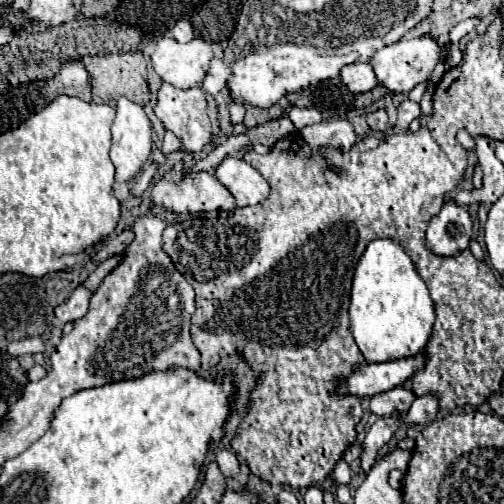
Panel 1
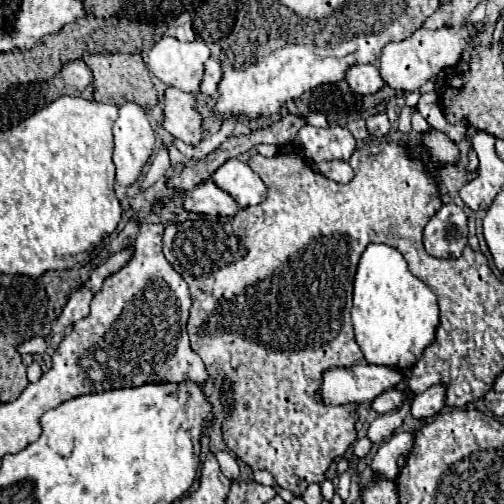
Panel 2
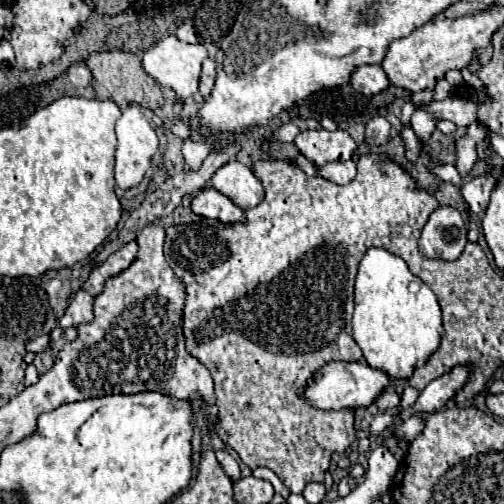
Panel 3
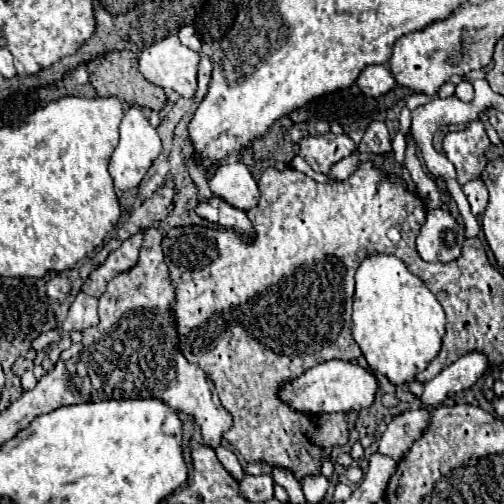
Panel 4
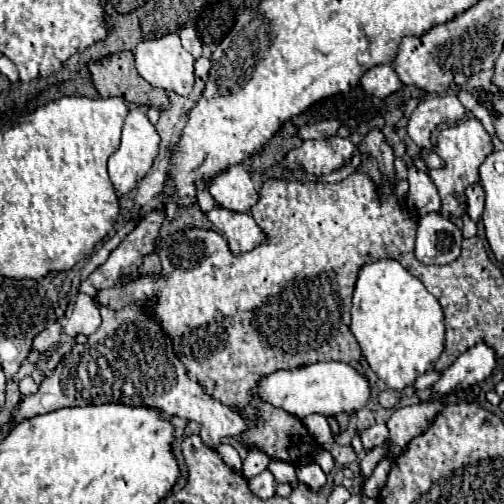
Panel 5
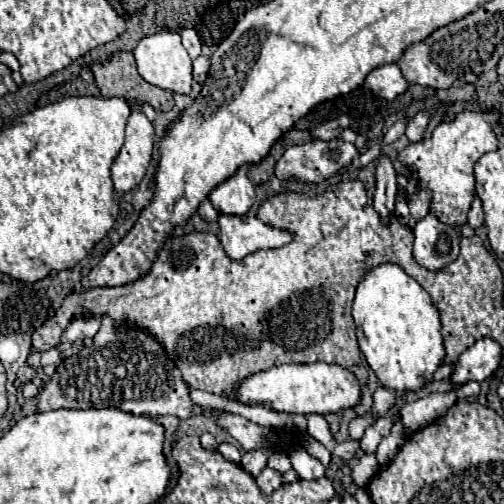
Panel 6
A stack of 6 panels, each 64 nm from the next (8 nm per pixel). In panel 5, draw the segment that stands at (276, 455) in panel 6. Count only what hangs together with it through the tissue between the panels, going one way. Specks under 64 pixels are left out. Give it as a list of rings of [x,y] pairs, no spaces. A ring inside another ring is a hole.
[[[272,460],[270,466],[268,466],[268,470],[274,474],[276,482],[280,482],[280,484],[286,482],[286,484],[290,484],[292,488],[298,486],[296,468],[292,468],[292,464],[284,464],[284,462],[280,462],[280,460]]]

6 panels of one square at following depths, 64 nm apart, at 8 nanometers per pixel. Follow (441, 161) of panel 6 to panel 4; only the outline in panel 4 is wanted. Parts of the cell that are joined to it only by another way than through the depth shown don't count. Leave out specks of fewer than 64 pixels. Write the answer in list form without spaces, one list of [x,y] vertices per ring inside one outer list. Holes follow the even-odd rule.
[[[468,122],[464,130],[452,132],[444,138],[444,154],[456,166],[460,184],[480,178],[486,166],[484,154],[488,152],[488,148],[490,140],[482,122]]]

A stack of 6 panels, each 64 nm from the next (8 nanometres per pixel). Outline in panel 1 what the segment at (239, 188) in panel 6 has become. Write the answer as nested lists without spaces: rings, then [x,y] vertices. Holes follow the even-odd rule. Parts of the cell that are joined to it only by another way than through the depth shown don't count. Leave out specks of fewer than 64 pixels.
[[[224,158],[216,166],[216,178],[236,198],[236,206],[254,206],[262,202],[270,192],[266,178],[242,158]]]

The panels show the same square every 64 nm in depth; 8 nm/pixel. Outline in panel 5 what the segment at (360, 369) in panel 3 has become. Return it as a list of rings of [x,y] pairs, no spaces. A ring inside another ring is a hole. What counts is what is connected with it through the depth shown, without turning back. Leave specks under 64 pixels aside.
[[[318,362],[310,364],[298,370],[280,370],[272,376],[260,380],[256,394],[278,406],[286,412],[292,412],[298,418],[306,418],[310,414],[322,414],[322,416],[336,416],[340,412],[356,412],[368,406],[370,402],[372,384],[370,380],[360,374],[356,368],[352,368],[346,362]]]

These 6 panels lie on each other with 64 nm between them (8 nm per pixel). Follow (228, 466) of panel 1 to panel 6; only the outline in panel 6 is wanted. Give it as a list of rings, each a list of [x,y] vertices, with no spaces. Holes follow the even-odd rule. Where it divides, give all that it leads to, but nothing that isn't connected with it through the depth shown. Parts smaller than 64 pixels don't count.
[[[220,444],[218,446],[218,452],[228,460],[228,462],[232,462],[232,464],[240,464],[240,452],[232,446],[232,444]]]

